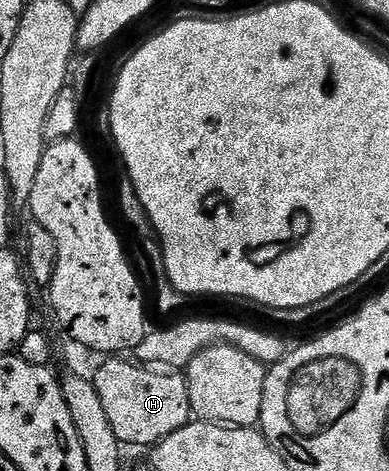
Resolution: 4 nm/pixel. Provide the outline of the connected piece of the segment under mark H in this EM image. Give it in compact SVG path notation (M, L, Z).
M107 358L93 383L113 434L123 446L136 444L139 448L150 449L169 438L169 434L192 423L189 386L182 371L156 370L138 362L130 364L127 358Z

